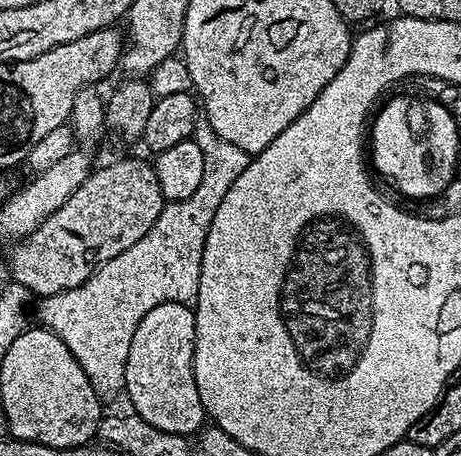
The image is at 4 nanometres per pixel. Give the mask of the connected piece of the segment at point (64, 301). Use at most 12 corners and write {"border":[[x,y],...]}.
{"border":[[196,121],[202,183],[134,247],[35,303],[104,403],[139,323],[191,306],[250,154]]}

